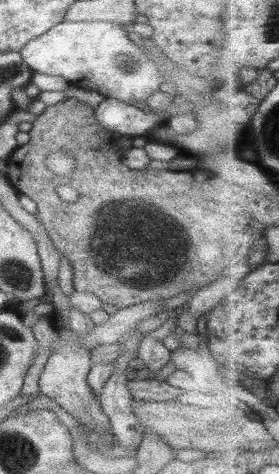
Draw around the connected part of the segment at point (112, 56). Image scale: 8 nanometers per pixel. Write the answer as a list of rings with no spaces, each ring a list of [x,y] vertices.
[[[105,21],[62,22],[47,33],[31,39],[19,52],[33,72],[57,76],[83,90],[95,91],[104,98],[127,104],[145,105],[145,100],[160,91],[159,71],[143,51],[127,37],[121,24]]]

